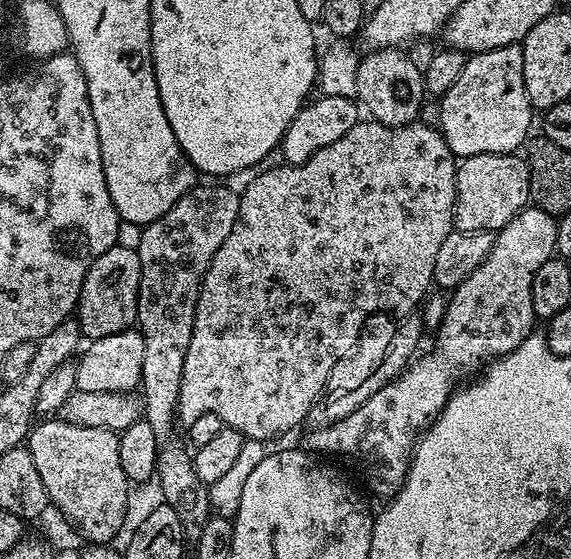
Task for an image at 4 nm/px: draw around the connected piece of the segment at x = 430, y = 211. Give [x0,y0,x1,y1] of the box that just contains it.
[175,120,457,444]

